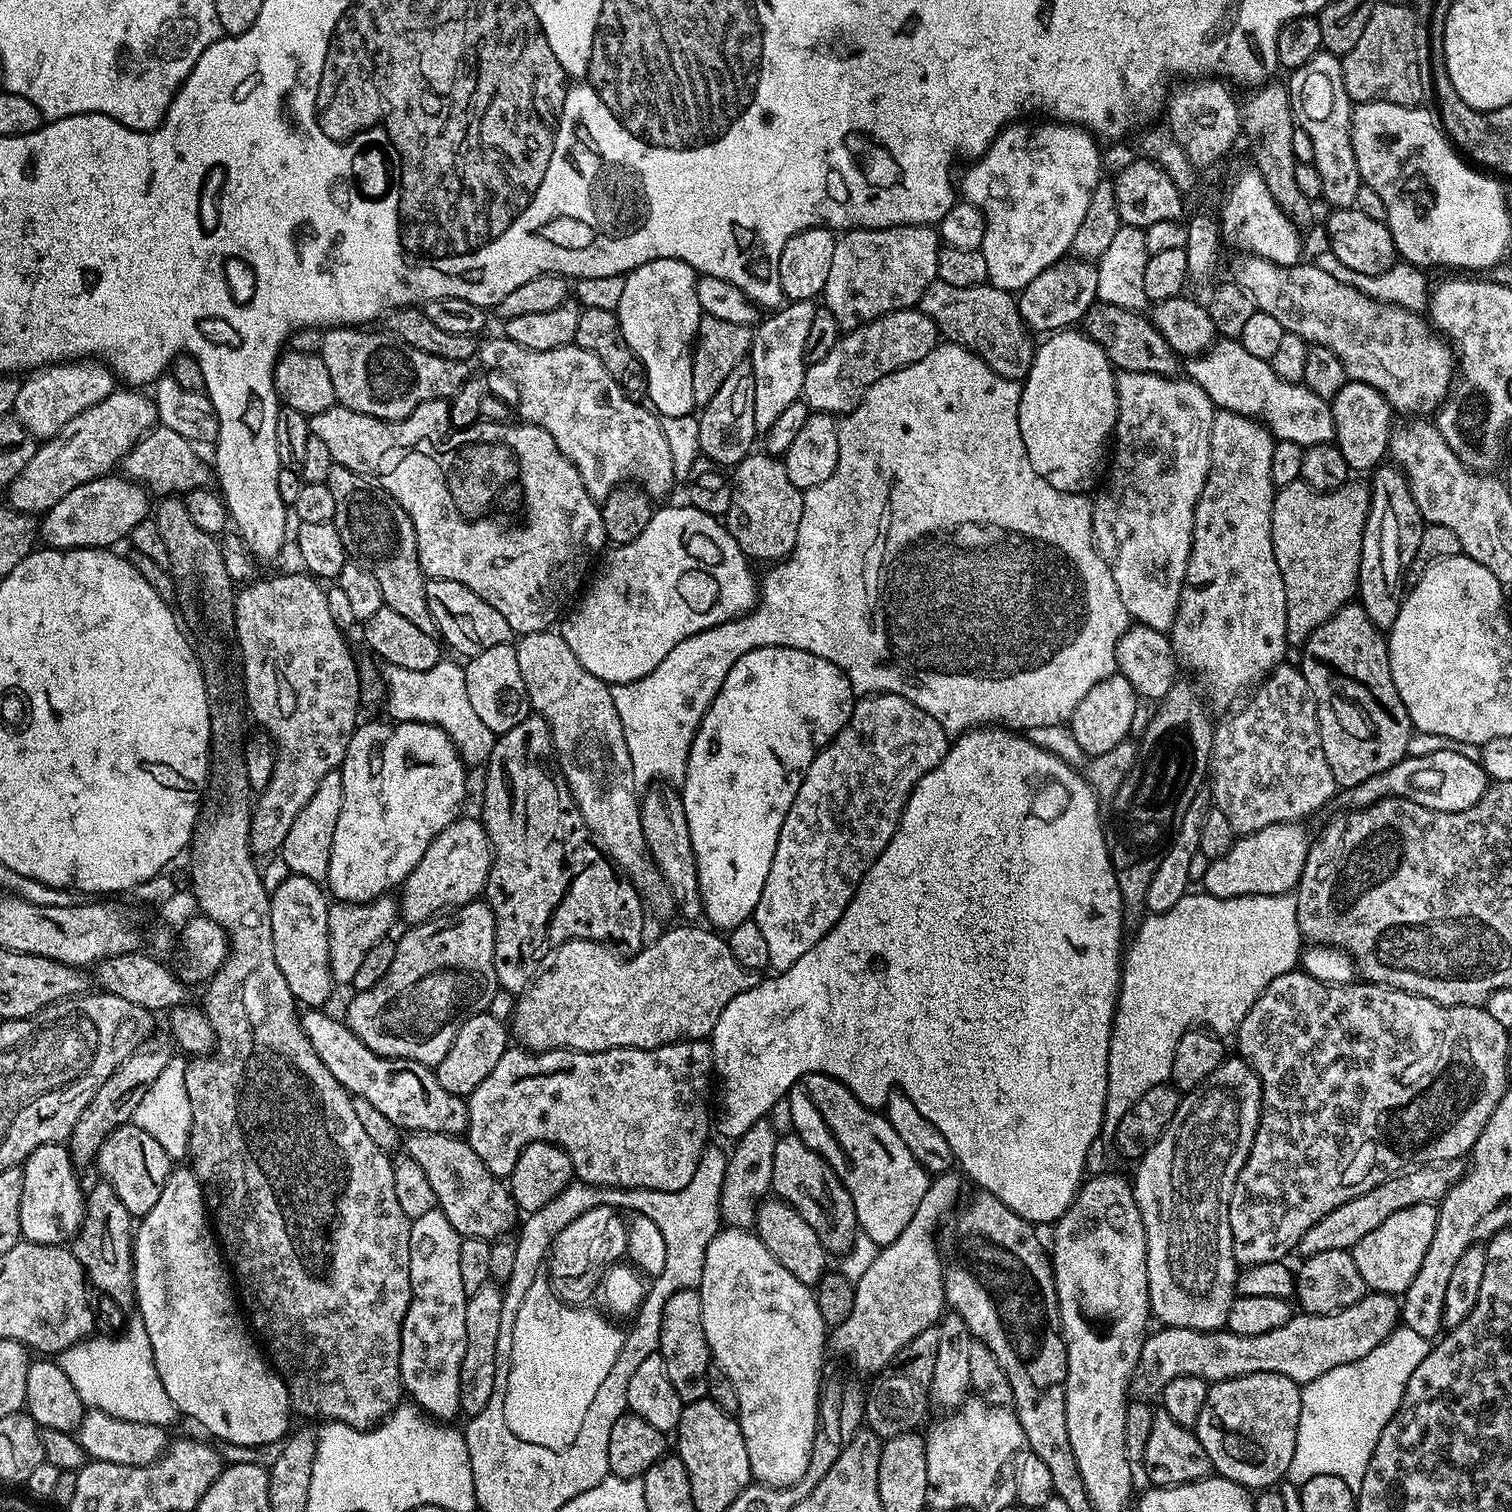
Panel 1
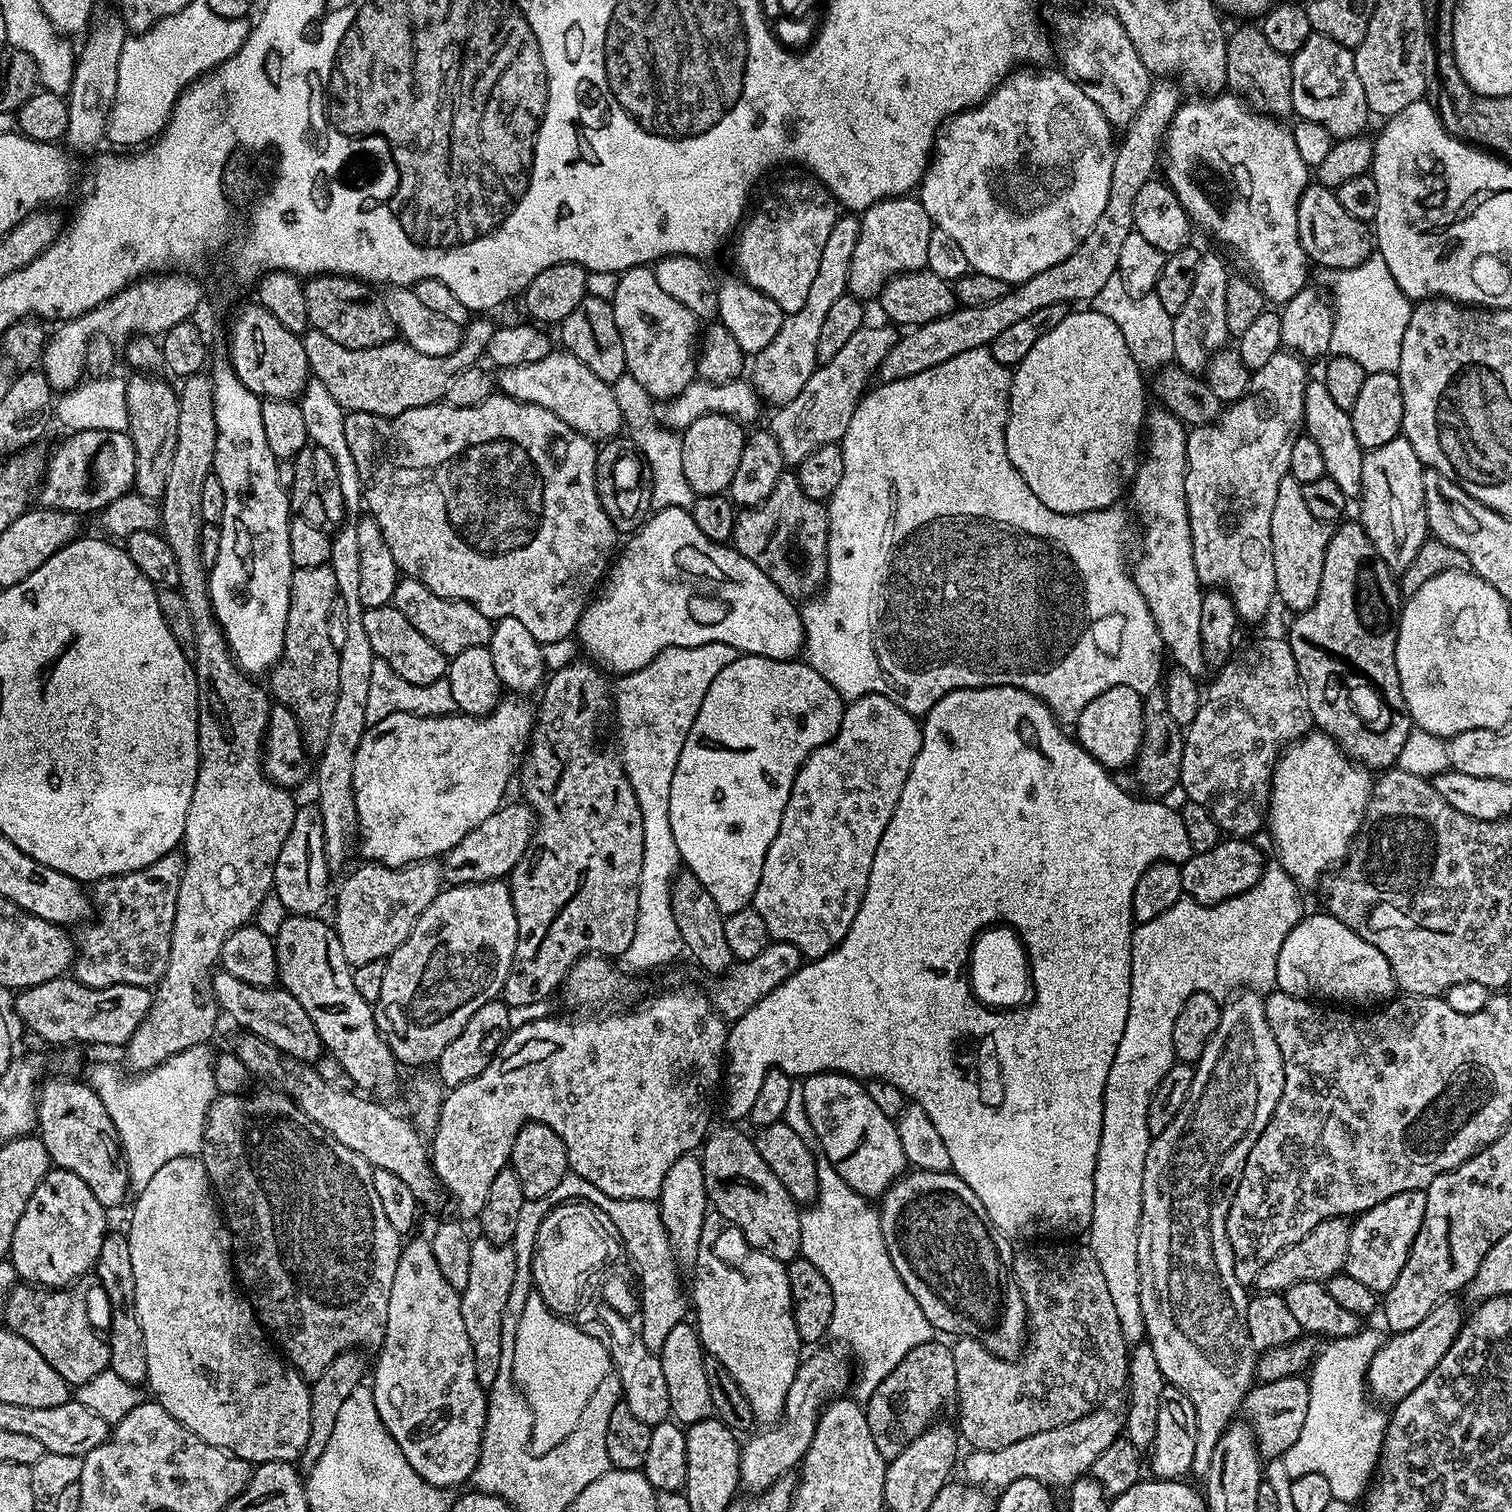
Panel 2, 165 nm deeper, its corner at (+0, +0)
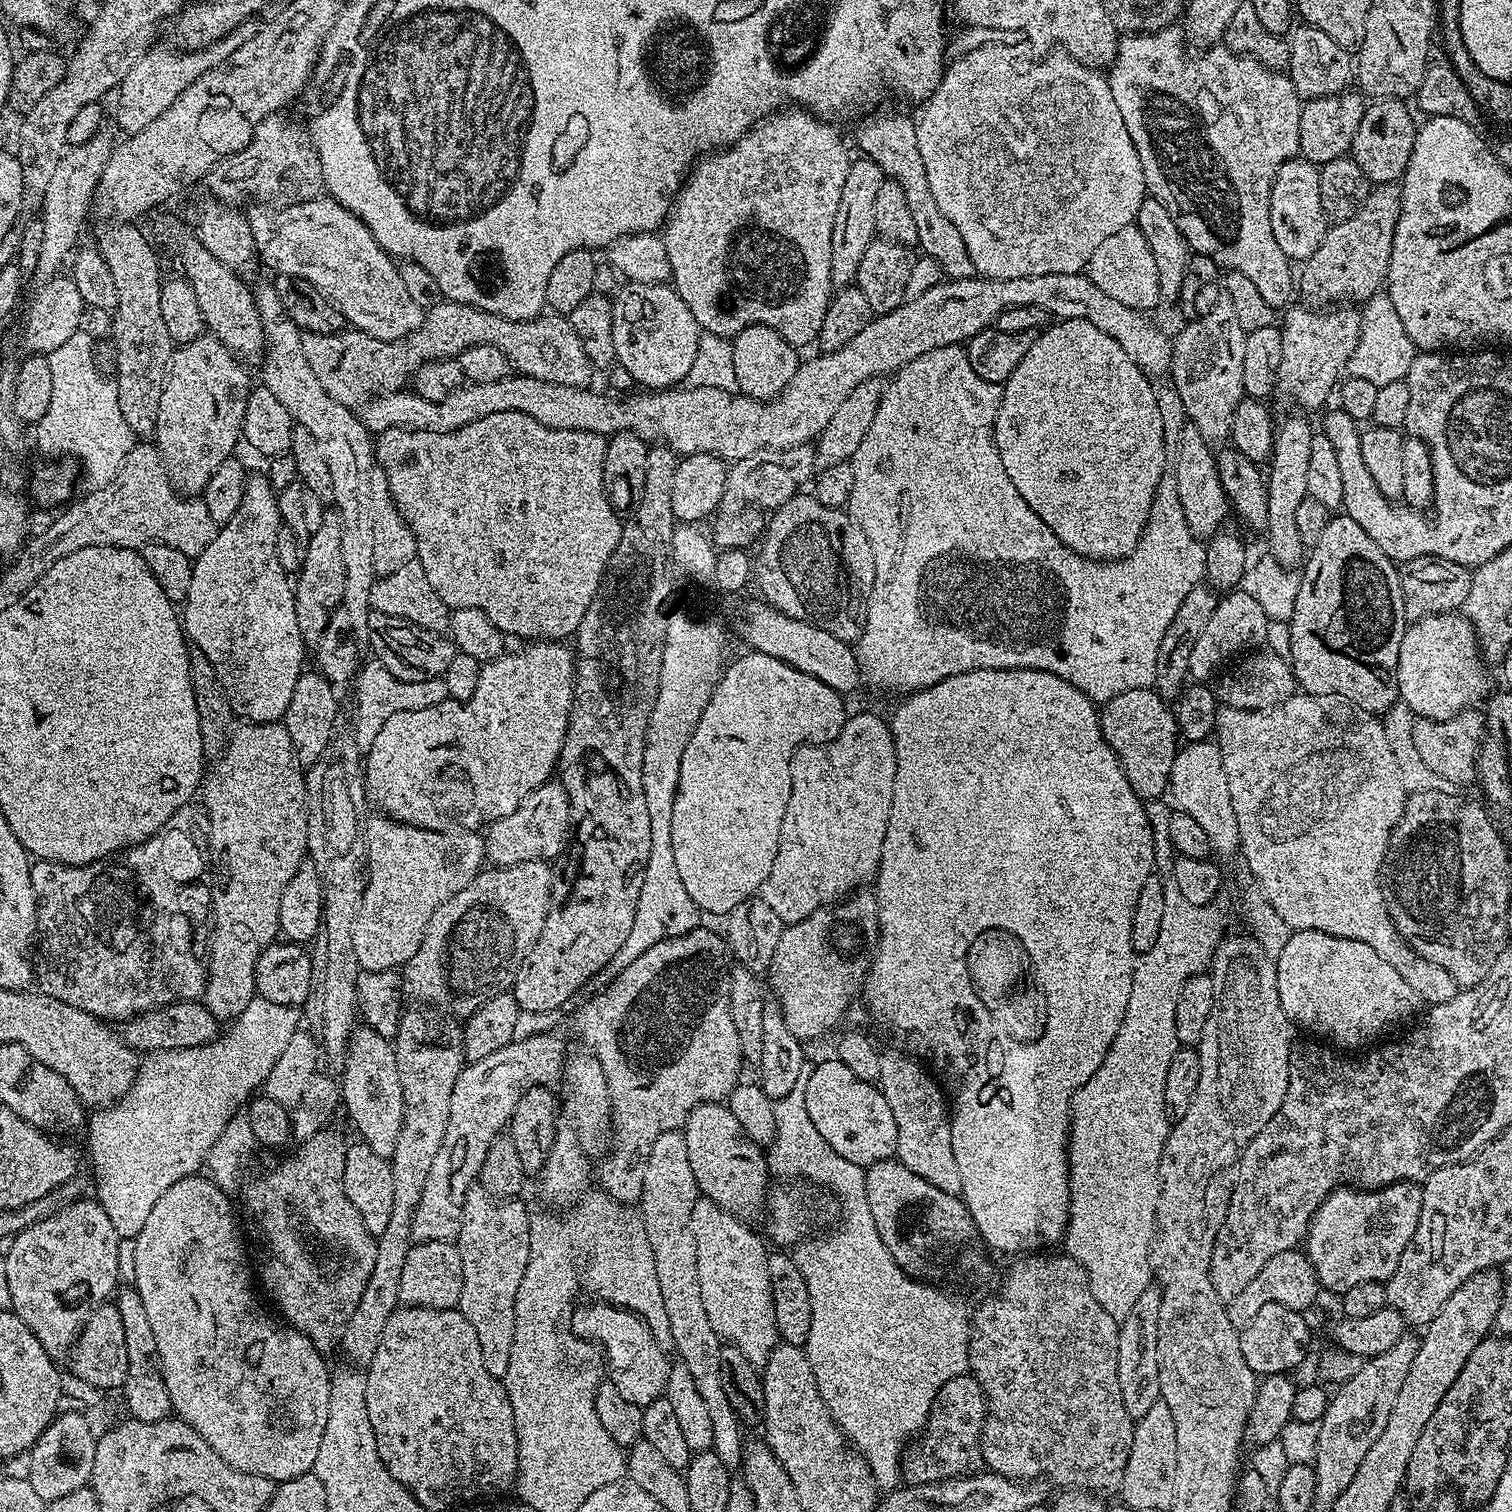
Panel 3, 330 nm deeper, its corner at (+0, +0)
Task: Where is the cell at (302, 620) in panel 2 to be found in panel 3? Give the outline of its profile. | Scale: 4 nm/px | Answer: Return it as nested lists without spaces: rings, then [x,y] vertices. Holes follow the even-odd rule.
[[[325,511],[322,526],[318,526],[318,530],[311,532],[303,549],[304,560],[294,580],[296,617],[298,630],[302,634],[305,645],[315,646],[320,643],[322,634],[330,622],[332,609],[339,608],[344,603],[346,565],[342,562],[342,518],[338,511]]]

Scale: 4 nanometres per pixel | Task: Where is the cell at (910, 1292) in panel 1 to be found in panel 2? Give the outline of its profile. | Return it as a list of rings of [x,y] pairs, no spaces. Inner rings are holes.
[[[817,1347],[813,1356],[803,1357],[794,1382],[790,1382],[783,1417],[771,1426],[756,1430],[760,1432],[753,1431],[747,1437],[749,1440],[743,1441],[740,1449],[740,1482],[745,1489],[749,1488],[749,1493],[755,1494],[767,1488],[779,1476],[791,1473],[803,1461],[824,1407],[833,1398],[843,1397],[847,1388],[849,1391],[854,1380],[854,1368],[849,1357],[839,1347],[824,1347]]]

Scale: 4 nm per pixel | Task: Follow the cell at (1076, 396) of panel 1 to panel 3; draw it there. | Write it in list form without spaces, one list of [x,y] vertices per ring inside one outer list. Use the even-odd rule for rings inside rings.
[[[1061,320],[1043,329],[1033,339],[1030,350],[1018,362],[1014,374],[1004,381],[1000,393],[1000,405],[996,421],[992,427],[992,440],[996,444],[998,454],[1002,458],[1002,466],[1006,466],[1006,474],[1010,474],[1010,482],[1014,482],[1018,494],[1026,498],[1030,510],[1038,514],[1046,526],[1058,539],[1063,542],[1069,550],[1077,552],[1080,556],[1089,558],[1119,558],[1128,556],[1136,548],[1140,535],[1148,524],[1148,515],[1152,513],[1152,503],[1156,501],[1156,492],[1160,489],[1160,479],[1166,471],[1164,464],[1164,436],[1162,419],[1156,401],[1157,389],[1152,388],[1153,381],[1144,375],[1144,371],[1136,365],[1134,358],[1110,338],[1110,334],[1102,334],[1098,326],[1090,326],[1085,320]]]

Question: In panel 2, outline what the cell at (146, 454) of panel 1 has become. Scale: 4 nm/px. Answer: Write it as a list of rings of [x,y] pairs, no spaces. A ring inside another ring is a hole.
[[[106,429],[73,431],[47,457],[42,483],[38,489],[38,500],[45,508],[57,508],[63,512],[98,514],[107,504],[133,491],[136,483],[136,450],[127,431],[111,432]]]

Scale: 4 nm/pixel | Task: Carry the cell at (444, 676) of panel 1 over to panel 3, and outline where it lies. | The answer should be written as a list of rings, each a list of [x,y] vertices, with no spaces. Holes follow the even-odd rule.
[[[372,658],[359,669],[356,683],[356,740],[355,747],[361,753],[366,754],[378,735],[378,730],[382,730],[382,722],[390,718],[393,714],[402,714],[406,710],[426,710],[435,704],[441,704],[443,700],[449,699],[444,679],[427,680],[426,682],[402,682],[382,662]]]

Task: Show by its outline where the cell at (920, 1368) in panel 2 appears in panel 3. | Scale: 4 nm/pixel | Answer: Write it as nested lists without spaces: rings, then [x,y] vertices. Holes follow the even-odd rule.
[[[970,1374],[950,1378],[950,1382],[946,1382],[946,1386],[938,1390],[930,1406],[928,1422],[919,1437],[920,1444],[913,1443],[903,1453],[900,1461],[903,1483],[908,1486],[939,1484],[941,1480],[955,1480],[957,1476],[981,1471],[980,1435],[987,1417],[988,1399],[984,1397],[978,1381]]]

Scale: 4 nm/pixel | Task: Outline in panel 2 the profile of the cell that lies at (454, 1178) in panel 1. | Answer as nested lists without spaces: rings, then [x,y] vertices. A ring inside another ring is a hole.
[[[247,1030],[239,1033],[234,1051],[253,1077],[261,1076],[264,1080],[273,1080],[275,1087],[288,1095],[318,1126],[330,1133],[342,1146],[350,1146],[354,1154],[362,1154],[366,1162],[373,1168],[390,1170],[390,1174],[398,1174],[406,1186],[414,1194],[421,1205],[436,1208],[442,1197],[442,1185],[436,1179],[432,1168],[429,1149],[426,1140],[417,1132],[411,1119],[391,1112],[388,1106],[355,1091],[336,1089],[329,1082],[323,1081],[311,1063],[295,1060],[282,1050],[270,1046],[262,1038]]]

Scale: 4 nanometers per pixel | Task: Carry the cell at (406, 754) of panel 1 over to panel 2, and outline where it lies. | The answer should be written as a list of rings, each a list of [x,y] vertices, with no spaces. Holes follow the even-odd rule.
[[[504,698],[501,699],[500,705],[496,707],[488,716],[466,716],[463,714],[449,714],[447,716],[415,716],[413,712],[399,712],[398,714],[390,714],[386,718],[382,718],[382,722],[369,726],[364,732],[362,742],[358,742],[358,754],[354,754],[354,782],[352,789],[354,790],[354,806],[356,807],[356,826],[358,829],[358,852],[364,855],[365,861],[373,864],[385,864],[388,868],[404,868],[408,864],[419,864],[421,860],[430,860],[440,858],[447,854],[454,846],[458,846],[458,842],[462,842],[462,838],[466,838],[466,834],[470,830],[474,830],[478,826],[482,826],[482,822],[486,822],[486,818],[490,818],[490,814],[494,814],[504,803],[508,792],[508,783],[513,783],[514,777],[518,772],[518,757],[522,752],[522,745],[525,743],[526,737],[531,733],[534,727],[534,708],[528,705],[524,698]]]

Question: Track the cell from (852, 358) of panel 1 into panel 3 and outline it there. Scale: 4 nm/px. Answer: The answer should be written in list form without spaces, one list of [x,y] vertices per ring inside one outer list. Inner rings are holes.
[[[811,443],[783,449],[777,456],[778,462],[766,460],[762,466],[754,467],[751,459],[733,461],[728,469],[724,504],[730,508],[749,506],[772,512],[781,508],[803,489],[800,487],[813,479],[817,467],[815,447]]]

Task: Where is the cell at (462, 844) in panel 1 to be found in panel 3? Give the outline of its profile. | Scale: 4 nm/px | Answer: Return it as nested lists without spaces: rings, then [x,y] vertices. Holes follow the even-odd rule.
[[[558,782],[540,784],[533,792],[526,794],[526,798],[522,798],[514,814],[506,814],[506,818],[498,818],[487,825],[485,857],[501,868],[531,860],[552,862],[560,851],[560,855],[565,851],[573,824],[572,807],[564,787]]]

